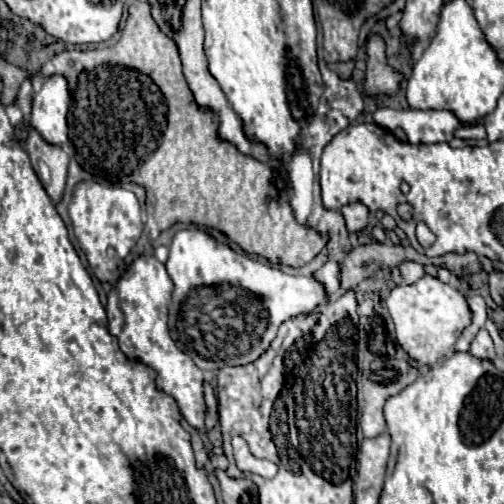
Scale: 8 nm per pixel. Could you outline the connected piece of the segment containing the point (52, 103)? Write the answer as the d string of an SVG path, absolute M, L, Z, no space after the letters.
M48 76L34 94L30 124L50 144L64 144L68 140L68 110L70 88L66 76Z

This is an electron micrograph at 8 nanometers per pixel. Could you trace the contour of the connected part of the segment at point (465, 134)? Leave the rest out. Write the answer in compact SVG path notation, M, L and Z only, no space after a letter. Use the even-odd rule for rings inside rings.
M480 123L471 125L462 125L459 127L454 136L460 139L484 139L486 138L486 130Z

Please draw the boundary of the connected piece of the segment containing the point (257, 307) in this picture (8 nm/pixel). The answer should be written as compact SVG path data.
M186 228L174 234L170 244L170 254L166 260L168 276L174 282L174 292L170 300L170 336L176 346L192 358L196 358L198 366L208 364L206 370L218 370L224 366L244 366L256 362L276 338L278 328L284 320L312 312L320 302L326 302L324 288L312 276L290 276L278 268L262 264L248 254L232 250L228 244L212 238L210 234L198 228Z

